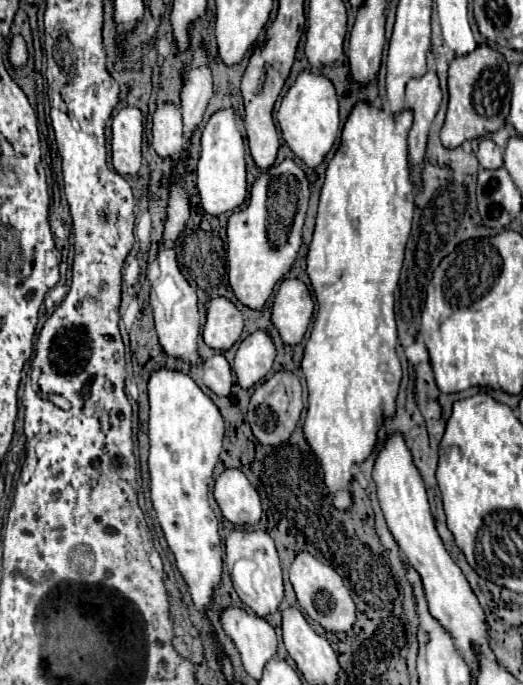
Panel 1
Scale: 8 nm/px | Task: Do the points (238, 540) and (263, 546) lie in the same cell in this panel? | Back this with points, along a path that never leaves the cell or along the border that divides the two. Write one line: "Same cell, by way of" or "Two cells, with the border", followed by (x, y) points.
Same cell, by way of (250, 546)

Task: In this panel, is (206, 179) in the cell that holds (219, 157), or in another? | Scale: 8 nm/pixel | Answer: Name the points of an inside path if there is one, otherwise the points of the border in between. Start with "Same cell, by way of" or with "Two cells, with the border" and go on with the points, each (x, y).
Same cell, by way of (219, 171)

